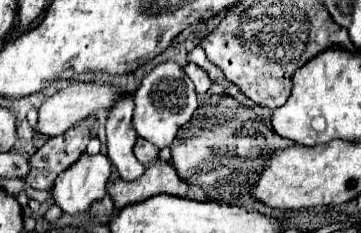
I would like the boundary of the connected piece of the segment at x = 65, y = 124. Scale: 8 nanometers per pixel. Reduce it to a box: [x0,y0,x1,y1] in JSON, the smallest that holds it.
[35,82,121,138]

